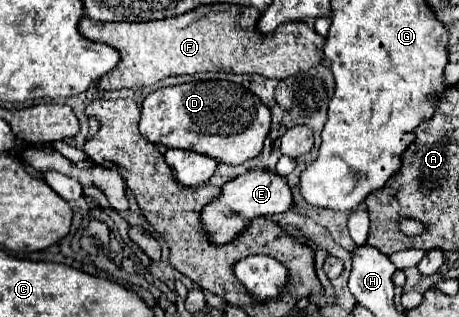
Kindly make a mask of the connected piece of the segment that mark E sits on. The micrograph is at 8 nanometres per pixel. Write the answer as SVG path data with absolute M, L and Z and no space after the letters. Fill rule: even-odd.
M249 169L243 175L223 185L221 195L205 207L205 211L201 213L201 219L215 243L227 243L245 229L247 225L245 219L285 213L291 207L293 207L293 193L287 183L287 177L269 169Z

